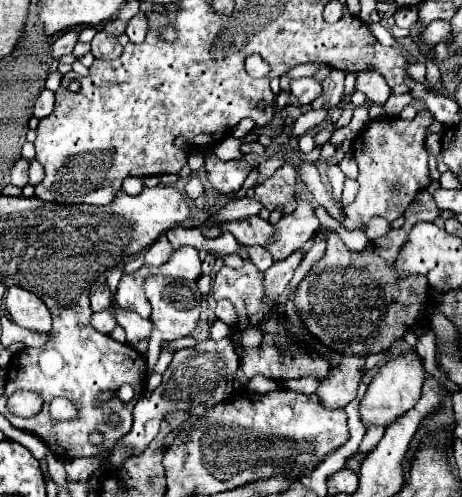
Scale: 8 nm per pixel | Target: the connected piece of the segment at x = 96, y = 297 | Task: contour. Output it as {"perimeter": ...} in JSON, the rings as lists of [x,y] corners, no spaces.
{"perimeter":[[[100,285],[100,287],[92,293],[90,303],[92,303],[92,311],[102,311],[102,309],[110,307],[110,305],[112,305],[110,287],[108,287],[108,285]]]}

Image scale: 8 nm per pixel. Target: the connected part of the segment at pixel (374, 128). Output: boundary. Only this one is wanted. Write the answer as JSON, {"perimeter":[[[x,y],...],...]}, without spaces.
{"perimeter":[[[420,111],[412,121],[384,117],[380,121],[370,121],[354,139],[352,155],[358,163],[358,193],[354,203],[344,207],[346,229],[354,231],[360,225],[366,225],[372,217],[382,217],[386,221],[402,217],[416,193],[432,183],[428,175],[428,153],[424,149],[426,129],[432,125],[432,121],[434,117],[430,111]]]}

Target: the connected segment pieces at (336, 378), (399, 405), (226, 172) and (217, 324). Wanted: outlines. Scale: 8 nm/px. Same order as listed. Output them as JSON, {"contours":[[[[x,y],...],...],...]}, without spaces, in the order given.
{"contours":[[[[344,357],[340,365],[332,367],[328,377],[318,387],[318,397],[326,409],[346,407],[358,391],[360,379],[364,375],[366,361],[364,357]]],[[[408,353],[402,355],[398,359],[388,361],[372,379],[372,383],[368,385],[366,395],[360,401],[360,421],[364,423],[364,427],[390,427],[390,423],[394,423],[394,419],[398,419],[402,413],[410,411],[410,407],[414,407],[414,403],[420,399],[420,389],[422,389],[422,375],[424,375],[424,367],[422,367],[422,359],[418,357],[418,353]]],[[[204,157],[204,167],[206,167],[210,183],[220,193],[238,193],[244,179],[252,171],[252,167],[246,159],[220,161],[218,157],[208,157],[208,159]]],[[[215,320],[210,327],[210,338],[218,341],[227,337],[230,333],[230,327],[220,320]]]]}

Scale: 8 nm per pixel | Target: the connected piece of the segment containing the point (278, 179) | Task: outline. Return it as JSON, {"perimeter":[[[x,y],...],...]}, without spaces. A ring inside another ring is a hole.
{"perimeter":[[[286,163],[266,183],[254,187],[255,196],[268,211],[282,207],[282,215],[286,215],[294,211],[292,207],[294,199],[290,199],[294,197],[294,189],[296,189],[294,185],[296,185],[296,163]]]}

